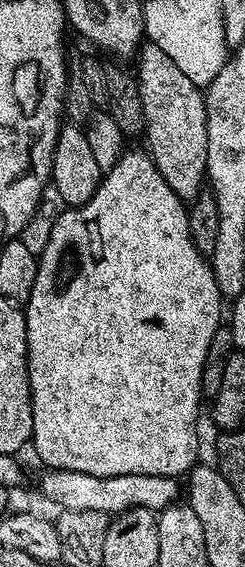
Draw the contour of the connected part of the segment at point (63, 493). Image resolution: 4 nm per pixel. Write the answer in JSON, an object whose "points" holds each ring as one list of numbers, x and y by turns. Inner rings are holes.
{"points":[[47,469,42,472,43,480,39,487,43,495,51,503,56,503,56,508,72,511,73,509,97,509,97,513,105,513,108,517,120,515,130,507,140,507,153,512,160,512,172,506,175,499,181,495,174,478,169,475,154,475,153,473,125,473,121,477,93,477,89,473,76,471,57,471]]}

